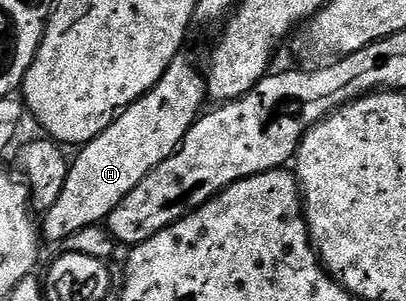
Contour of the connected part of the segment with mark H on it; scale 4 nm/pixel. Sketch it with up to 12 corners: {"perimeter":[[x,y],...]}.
{"perimeter":[[185,53],[72,156],[43,215],[61,245],[181,146],[207,103]]}

